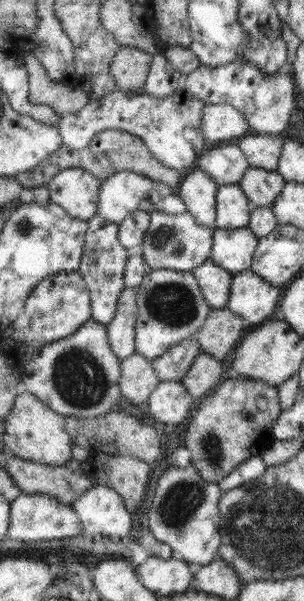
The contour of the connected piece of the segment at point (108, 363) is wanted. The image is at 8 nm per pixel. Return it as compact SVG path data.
M87 320L67 337L41 345L27 355L27 377L21 377L21 389L35 395L49 409L63 416L92 418L111 412L122 397L120 359L111 349L105 325Z

